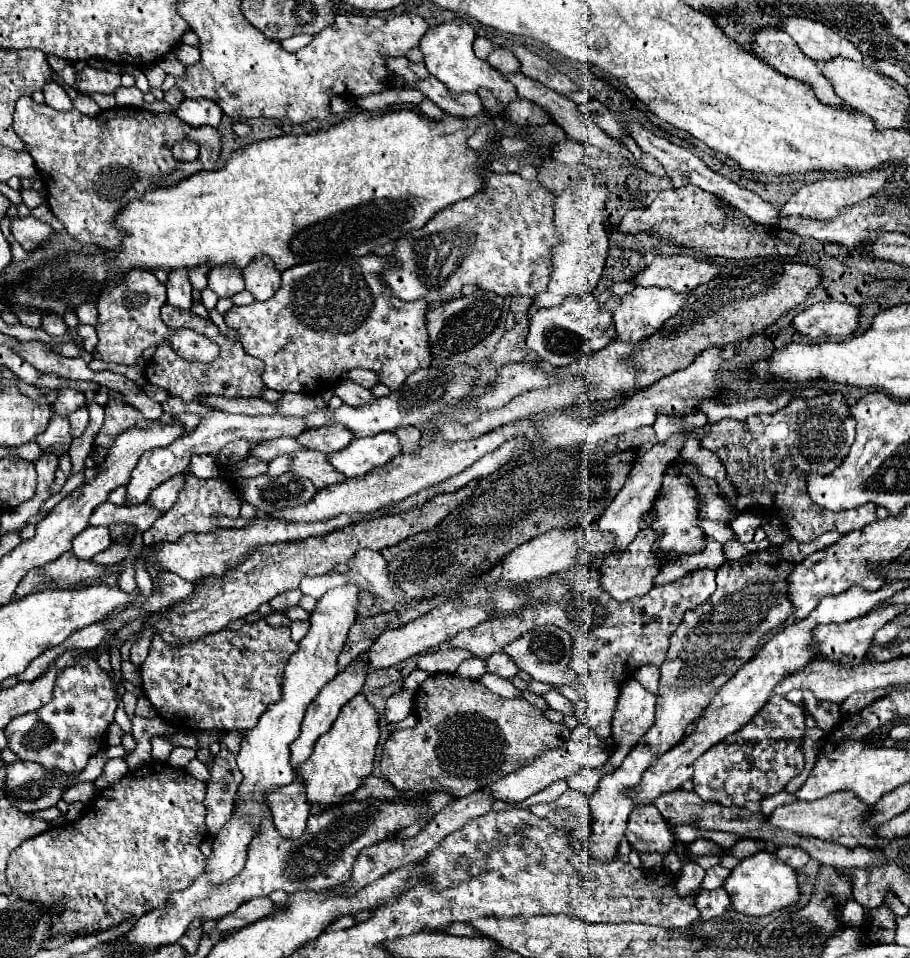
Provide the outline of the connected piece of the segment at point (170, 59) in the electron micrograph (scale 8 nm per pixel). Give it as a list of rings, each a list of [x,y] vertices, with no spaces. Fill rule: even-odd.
[[[168,53],[168,57],[164,57],[164,61],[160,61],[160,67],[168,73],[168,75],[180,75],[186,67],[176,59],[174,53]]]

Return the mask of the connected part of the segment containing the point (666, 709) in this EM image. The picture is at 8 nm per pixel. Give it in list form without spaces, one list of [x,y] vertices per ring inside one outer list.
[[[830,531],[808,543],[790,539],[782,547],[748,553],[738,561],[724,561],[724,565],[716,569],[718,589],[712,593],[712,597],[708,597],[708,601],[704,601],[696,609],[690,609],[684,615],[684,621],[672,635],[666,659],[660,665],[656,721],[652,729],[648,729],[648,733],[640,739],[640,745],[636,745],[626,755],[626,759],[614,773],[608,773],[600,779],[598,789],[588,798],[594,817],[594,829],[586,849],[590,851],[590,855],[594,855],[596,861],[612,861],[618,853],[618,843],[624,837],[628,815],[632,811],[632,801],[628,801],[628,797],[624,797],[622,793],[624,787],[636,785],[644,769],[648,769],[648,765],[652,765],[656,757],[660,757],[672,745],[676,745],[676,741],[680,741],[680,737],[684,735],[684,727],[688,723],[694,723],[700,713],[710,705],[710,695],[716,693],[738,671],[740,665],[752,659],[752,649],[758,645],[760,637],[766,631],[786,623],[786,619],[792,615],[792,605],[788,605],[784,589],[788,573],[808,553],[832,545],[832,541],[836,541],[838,537],[840,533]]]

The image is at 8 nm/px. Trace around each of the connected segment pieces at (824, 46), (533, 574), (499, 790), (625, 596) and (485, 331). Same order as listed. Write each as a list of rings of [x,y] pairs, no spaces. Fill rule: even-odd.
[[[784,17],[780,21],[780,29],[784,29],[810,59],[828,61],[836,55],[844,55],[848,59],[862,61],[862,53],[848,39],[840,37],[820,21],[804,17]]]
[[[588,525],[584,527],[576,527],[570,531],[548,531],[544,535],[534,537],[532,541],[516,547],[508,557],[504,557],[502,565],[502,577],[500,581],[506,583],[530,583],[530,581],[538,581],[542,577],[548,577],[552,573],[560,573],[564,569],[568,569],[568,565],[572,565],[572,557],[576,557],[576,545],[584,545],[584,549],[588,549],[588,553],[604,553],[604,549],[612,549],[612,537],[604,535],[604,533],[596,533],[596,529],[588,529]]]
[[[576,725],[576,729],[572,729],[570,739],[556,747],[556,749],[548,749],[546,753],[538,755],[532,763],[528,763],[526,767],[502,777],[500,781],[492,783],[490,787],[486,787],[486,791],[492,795],[492,799],[500,799],[500,801],[524,801],[526,797],[542,791],[544,787],[548,787],[550,783],[558,781],[558,779],[566,779],[568,775],[580,771],[580,769],[596,769],[602,767],[608,761],[608,753],[604,751],[604,745],[600,741],[600,737],[596,737],[586,725]]]
[[[646,527],[638,533],[638,537],[632,541],[632,545],[628,545],[628,551],[618,553],[616,557],[606,557],[600,567],[602,591],[612,595],[616,601],[628,601],[632,597],[646,595],[652,589],[654,577],[658,575],[658,569],[660,569],[660,565],[656,565],[654,541],[656,541],[656,535]]]
[[[478,293],[476,297],[460,297],[456,301],[432,307],[426,313],[426,331],[432,359],[446,359],[458,355],[462,351],[472,349],[478,339],[482,341],[484,337],[488,337],[502,313],[502,303],[504,299],[496,297],[494,293]]]

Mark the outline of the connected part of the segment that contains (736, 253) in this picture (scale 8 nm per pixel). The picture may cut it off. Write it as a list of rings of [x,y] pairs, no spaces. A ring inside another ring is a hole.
[[[686,185],[680,189],[668,189],[658,193],[658,197],[652,201],[652,205],[648,207],[648,211],[640,211],[640,209],[630,209],[618,223],[618,231],[622,235],[646,235],[646,237],[654,237],[658,241],[668,241],[672,245],[676,245],[678,249],[692,249],[698,253],[704,253],[706,257],[724,257],[724,259],[756,259],[756,257],[794,257],[798,253],[798,247],[802,243],[800,235],[792,235],[790,231],[782,231],[782,229],[772,229],[766,225],[758,225],[754,221],[750,221],[746,215],[734,215],[734,219],[730,219],[728,215],[722,215],[716,205],[712,205],[712,193],[706,193],[700,187],[694,185]],[[668,191],[680,191],[676,193],[676,197],[668,199]]]

